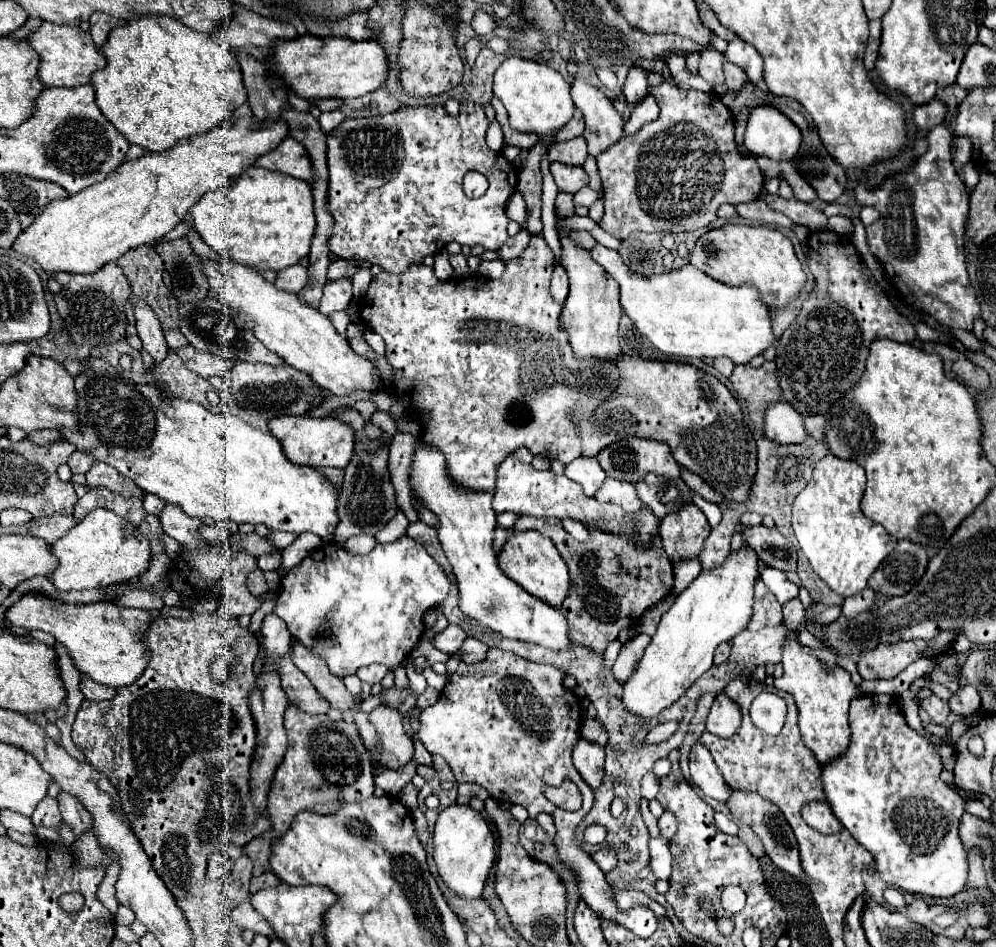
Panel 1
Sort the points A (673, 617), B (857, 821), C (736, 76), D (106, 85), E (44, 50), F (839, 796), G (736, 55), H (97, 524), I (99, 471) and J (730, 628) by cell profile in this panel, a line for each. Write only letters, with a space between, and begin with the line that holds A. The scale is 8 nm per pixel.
A J
B F
C
D
E
G
H
I

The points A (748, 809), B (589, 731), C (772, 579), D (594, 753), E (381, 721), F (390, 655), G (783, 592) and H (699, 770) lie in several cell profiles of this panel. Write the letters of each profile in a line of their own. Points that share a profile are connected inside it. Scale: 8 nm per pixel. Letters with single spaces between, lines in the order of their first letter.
A
B
C G
D
E
F
H

